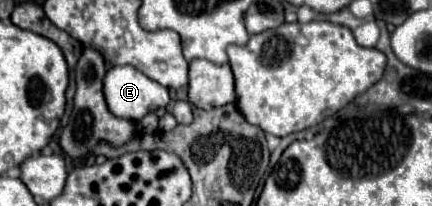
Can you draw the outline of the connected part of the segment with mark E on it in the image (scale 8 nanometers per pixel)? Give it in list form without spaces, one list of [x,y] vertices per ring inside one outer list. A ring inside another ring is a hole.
[[[112,66],[104,78],[104,96],[106,96],[108,108],[114,116],[130,118],[130,120],[140,120],[148,112],[154,112],[154,110],[166,106],[170,100],[168,88],[164,88],[156,80],[148,78],[144,72],[140,72],[134,66]]]

